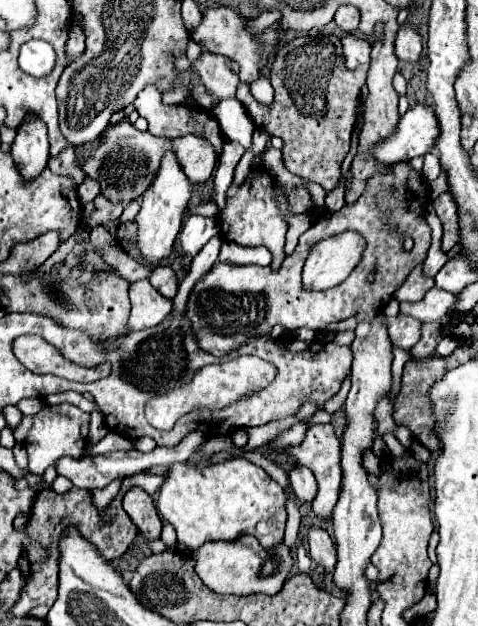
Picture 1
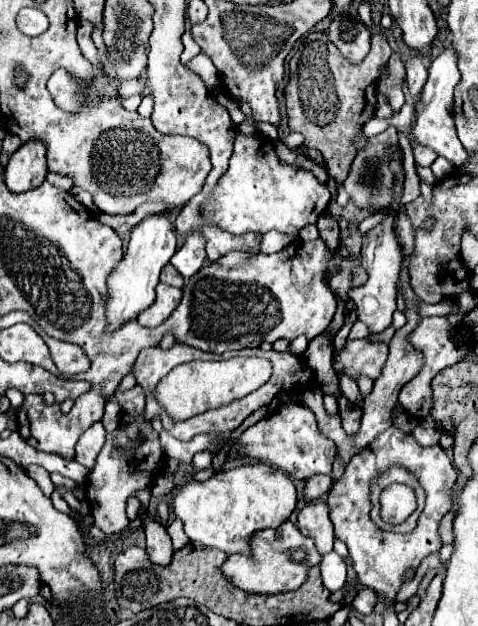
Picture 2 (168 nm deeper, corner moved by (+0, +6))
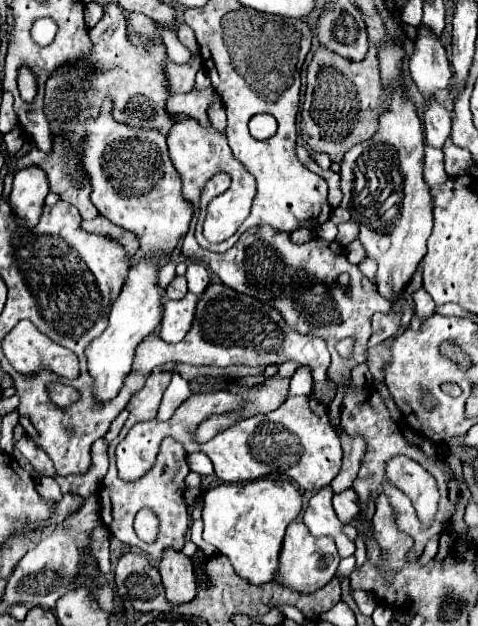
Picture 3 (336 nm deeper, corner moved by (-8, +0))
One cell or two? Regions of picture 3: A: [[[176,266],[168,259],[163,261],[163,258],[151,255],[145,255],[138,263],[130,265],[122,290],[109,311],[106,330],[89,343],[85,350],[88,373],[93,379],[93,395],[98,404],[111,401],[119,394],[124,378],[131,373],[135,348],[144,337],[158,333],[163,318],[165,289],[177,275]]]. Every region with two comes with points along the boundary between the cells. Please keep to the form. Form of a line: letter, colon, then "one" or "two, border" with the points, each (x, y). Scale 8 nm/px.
A: two, border (163, 261), (157, 270), (157, 283), (164, 289)

